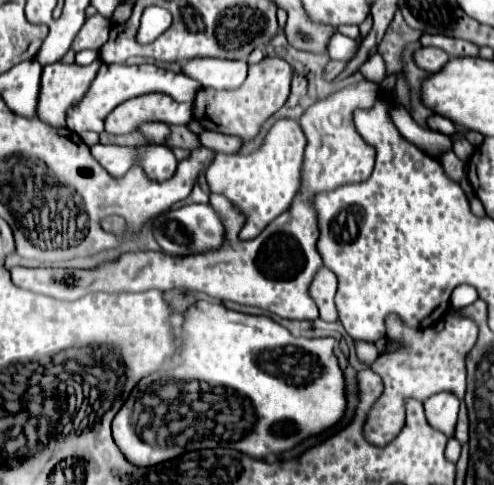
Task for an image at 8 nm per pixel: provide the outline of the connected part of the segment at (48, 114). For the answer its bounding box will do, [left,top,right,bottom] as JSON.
[36,60,100,128]

